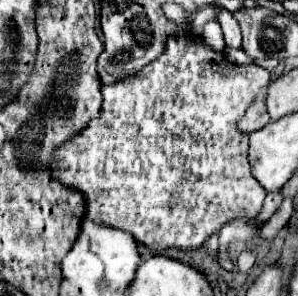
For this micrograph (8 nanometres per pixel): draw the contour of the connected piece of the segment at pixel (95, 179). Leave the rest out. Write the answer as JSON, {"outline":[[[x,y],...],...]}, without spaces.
{"outline":[[[175,35],[173,39],[167,41],[165,45],[165,53],[149,63],[147,67],[143,67],[143,71],[115,83],[115,85],[105,85],[103,91],[103,109],[99,119],[91,121],[89,127],[69,139],[57,153],[53,159],[53,177],[57,177],[61,183],[75,187],[77,191],[81,191],[85,195],[87,201],[87,217],[97,221],[97,223],[105,223],[123,231],[129,231],[139,243],[147,245],[149,249],[199,249],[205,239],[219,231],[227,221],[237,219],[237,217],[249,217],[249,215],[257,215],[263,207],[263,199],[265,199],[265,189],[261,185],[257,185],[257,181],[251,175],[251,167],[247,161],[247,137],[237,129],[237,121],[241,119],[241,115],[245,113],[245,109],[255,101],[259,89],[263,85],[271,83],[271,75],[267,69],[257,67],[257,65],[247,65],[247,67],[235,67],[231,63],[227,63],[223,53],[215,53],[213,49],[209,49],[205,43],[187,43],[187,39],[183,35]]]}

